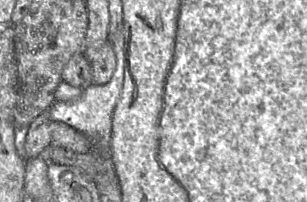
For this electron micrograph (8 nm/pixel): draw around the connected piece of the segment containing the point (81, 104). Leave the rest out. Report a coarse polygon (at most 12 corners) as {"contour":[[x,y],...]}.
{"contour":[[111,36],[117,67],[105,85],[48,109],[59,121],[110,148],[112,116],[125,76],[125,36]]}

